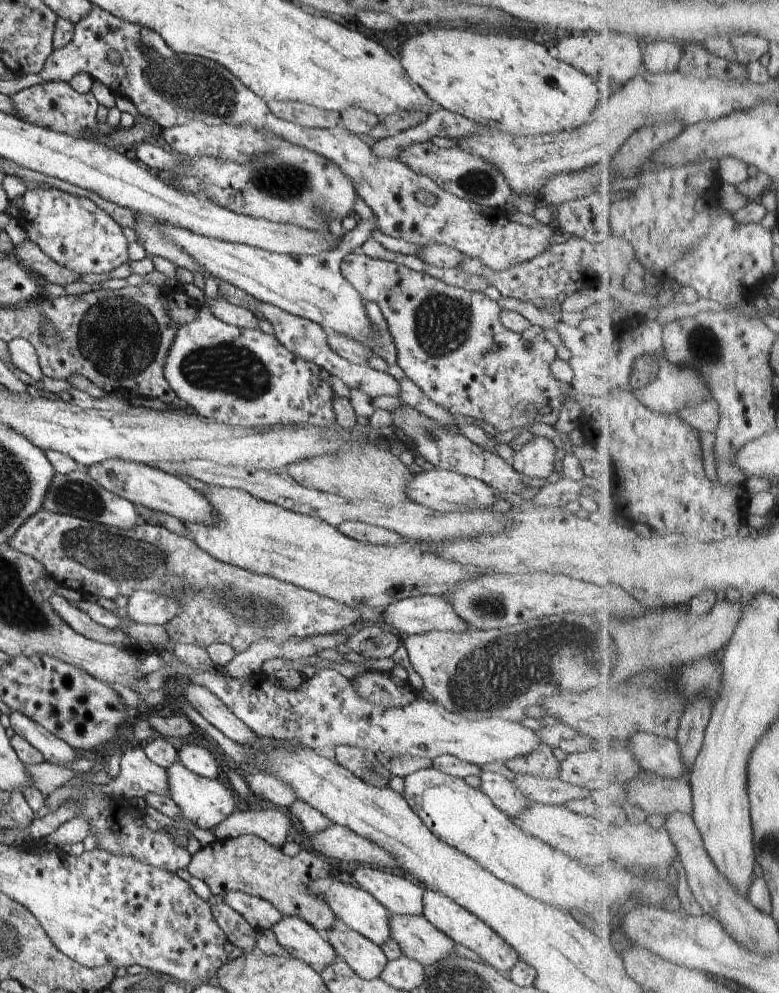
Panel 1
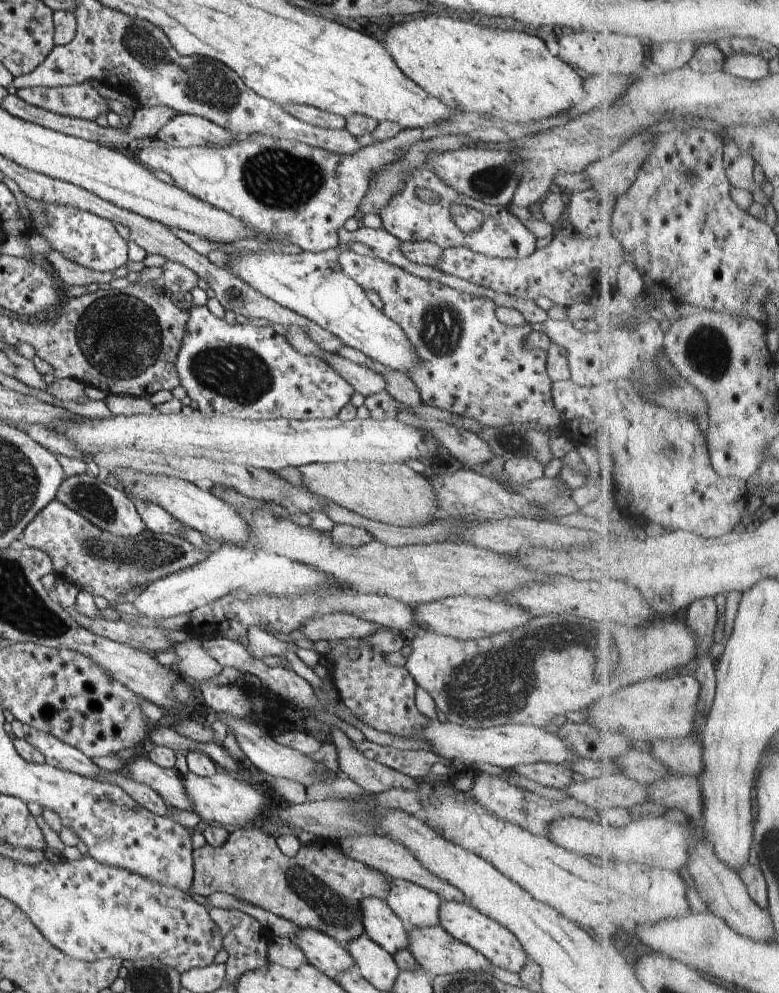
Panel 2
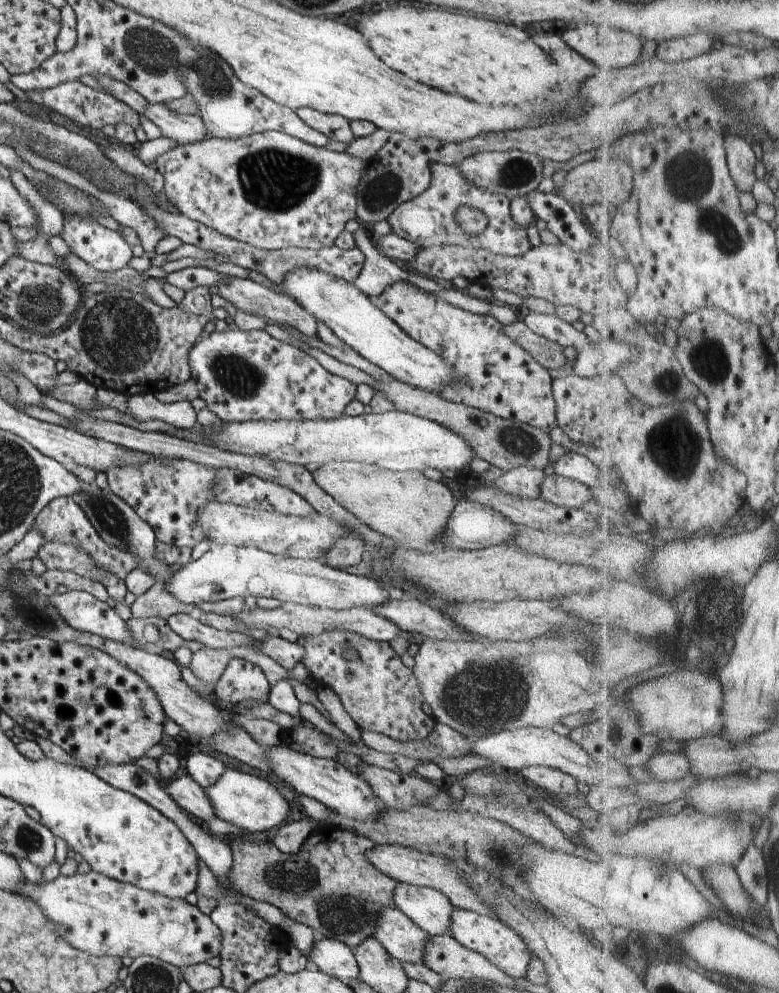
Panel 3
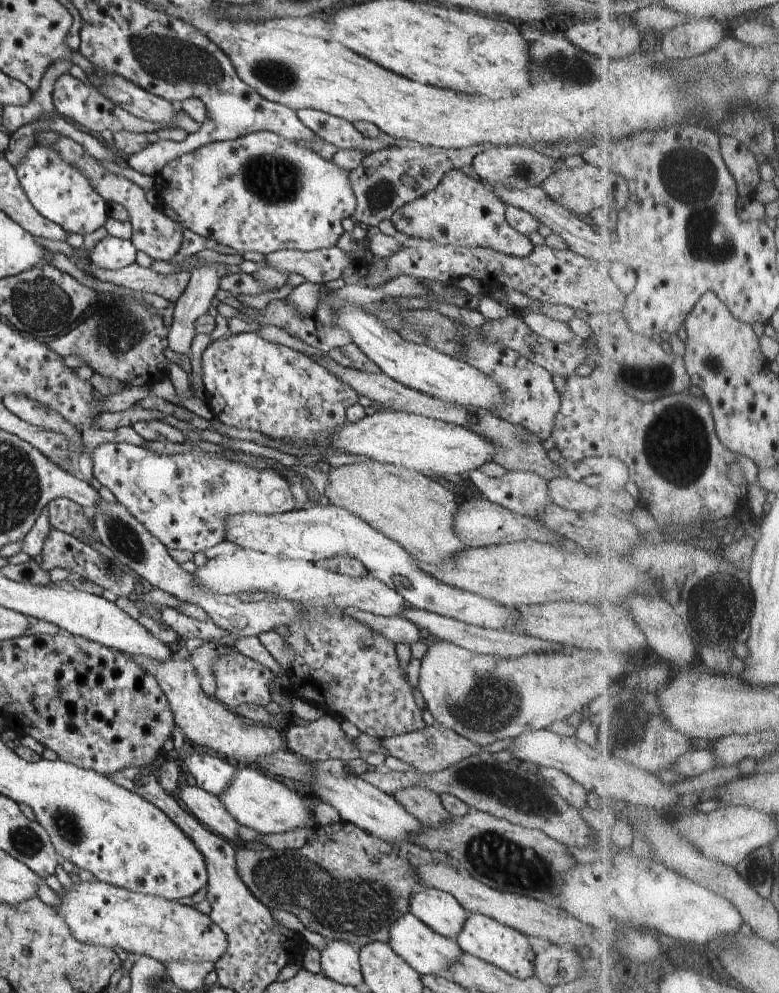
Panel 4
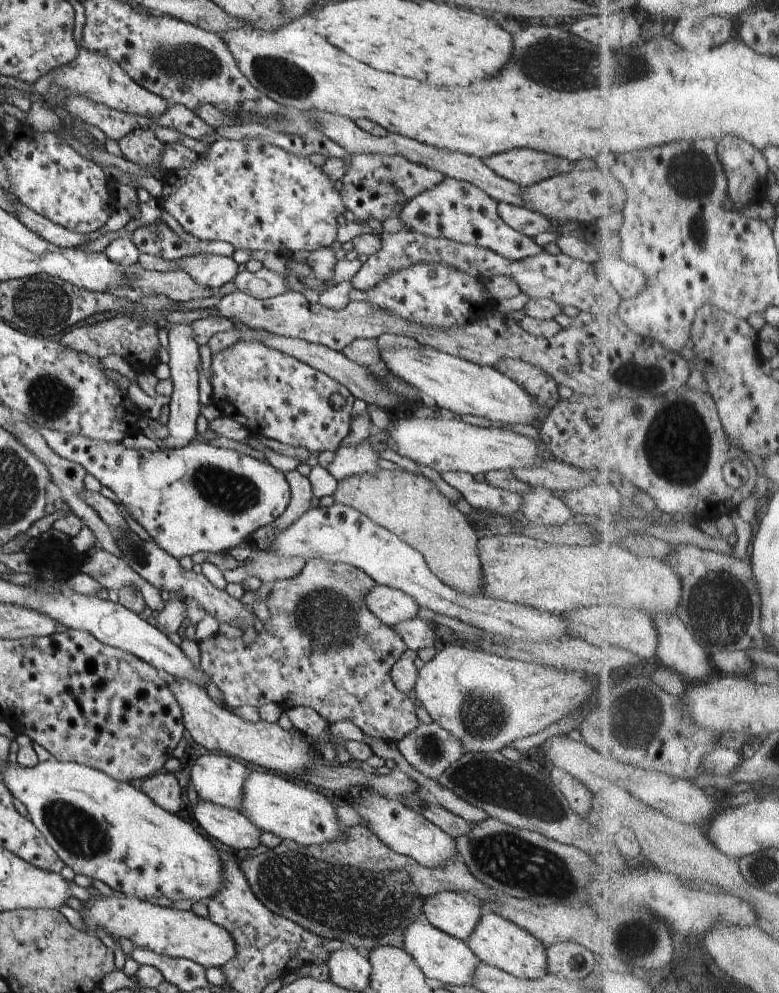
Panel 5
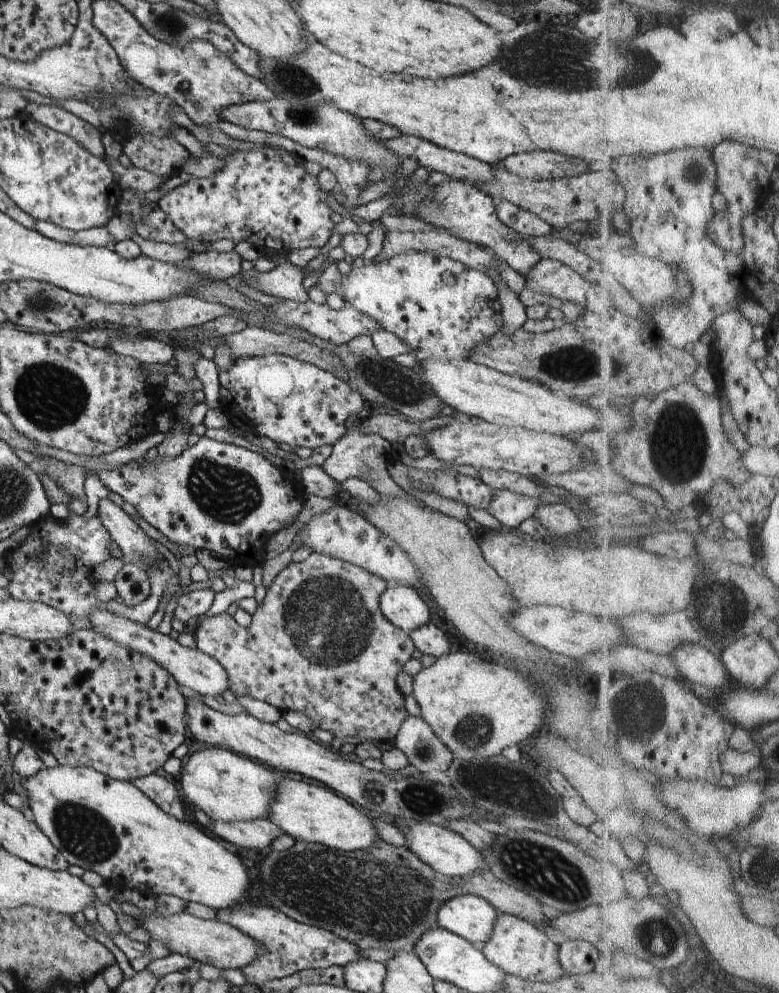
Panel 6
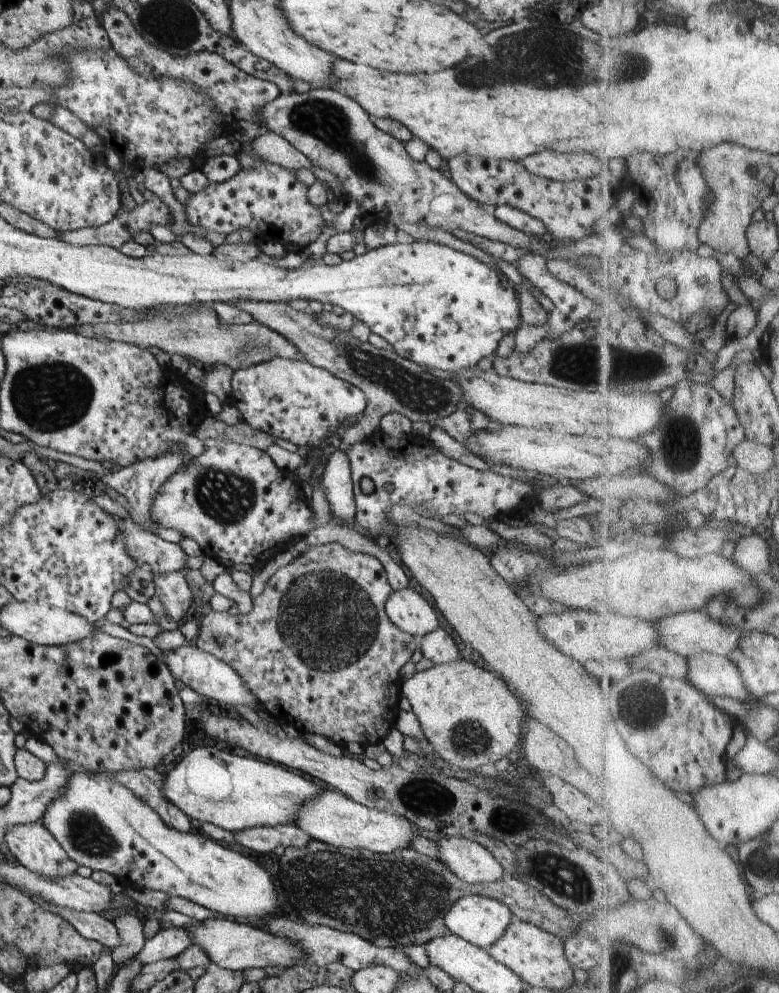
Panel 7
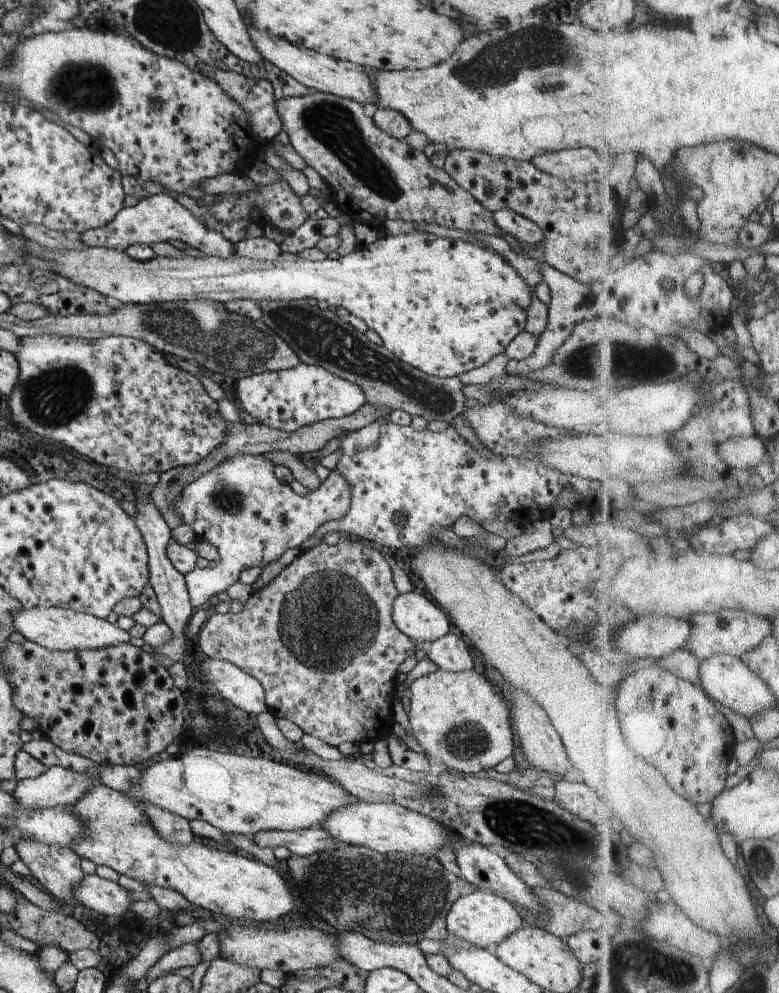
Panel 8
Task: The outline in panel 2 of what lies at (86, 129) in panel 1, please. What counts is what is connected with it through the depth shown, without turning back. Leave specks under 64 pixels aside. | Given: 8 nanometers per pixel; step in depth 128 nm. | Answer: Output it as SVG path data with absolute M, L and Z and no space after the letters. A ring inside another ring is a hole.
M90 82L60 87L26 87L18 89L20 100L67 117L78 117L95 121L100 114L110 111L104 100Z

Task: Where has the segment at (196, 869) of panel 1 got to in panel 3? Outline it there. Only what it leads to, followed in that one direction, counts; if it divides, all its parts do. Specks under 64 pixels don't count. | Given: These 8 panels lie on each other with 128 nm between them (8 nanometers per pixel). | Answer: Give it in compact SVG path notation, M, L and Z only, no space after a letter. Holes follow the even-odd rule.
M330 826L320 827L306 838L296 854L280 852L271 839L268 843L257 844L236 837L229 840L229 845L233 854L233 866L226 880L230 882L231 889L258 902L268 902L293 921L309 926L316 933L321 932L326 938L340 940L351 949L374 935L382 908L397 907L394 890L400 882L379 871L366 860L366 852L374 848L375 844L365 836L342 832Z

